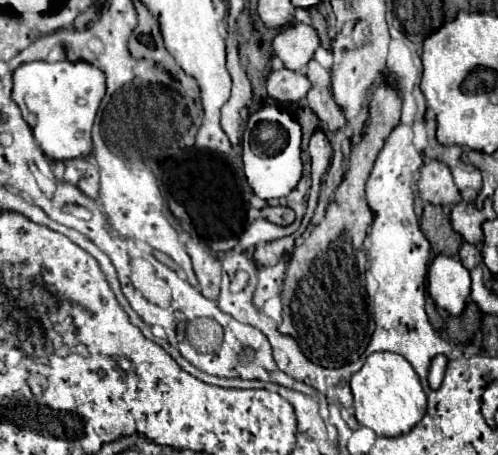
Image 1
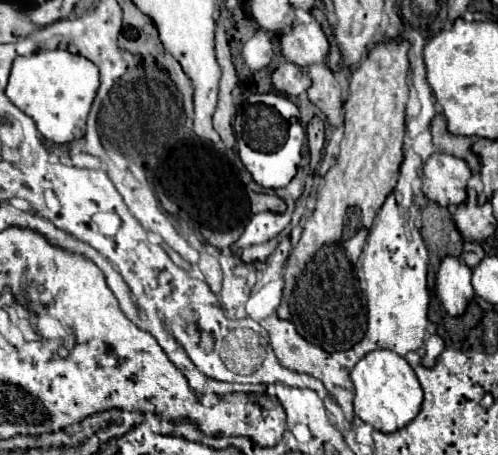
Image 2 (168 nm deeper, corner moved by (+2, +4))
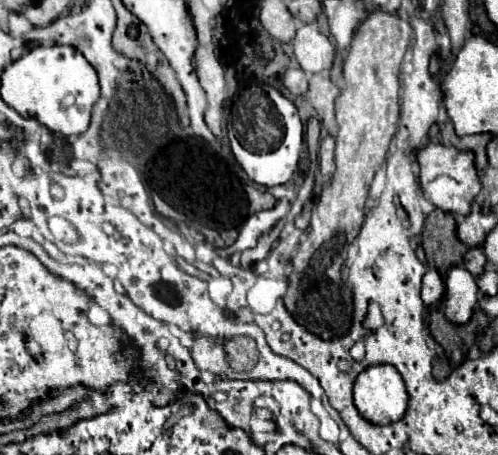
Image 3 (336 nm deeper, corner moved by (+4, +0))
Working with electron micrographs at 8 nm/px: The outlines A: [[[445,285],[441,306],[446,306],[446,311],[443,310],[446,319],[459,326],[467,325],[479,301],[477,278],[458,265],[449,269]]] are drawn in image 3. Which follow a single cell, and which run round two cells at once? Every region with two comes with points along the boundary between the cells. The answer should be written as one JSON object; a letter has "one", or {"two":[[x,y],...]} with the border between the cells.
{"A":"one"}

